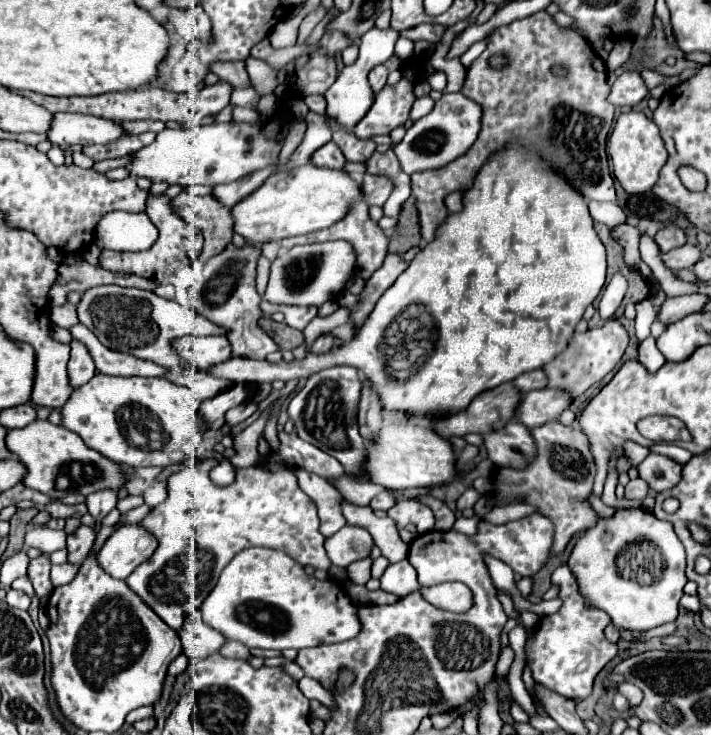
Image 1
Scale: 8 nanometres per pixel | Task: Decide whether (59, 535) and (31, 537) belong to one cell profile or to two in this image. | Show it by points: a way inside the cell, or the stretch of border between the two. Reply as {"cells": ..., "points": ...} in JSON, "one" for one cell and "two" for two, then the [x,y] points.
{"cells":"one","points":[[45,537]]}

